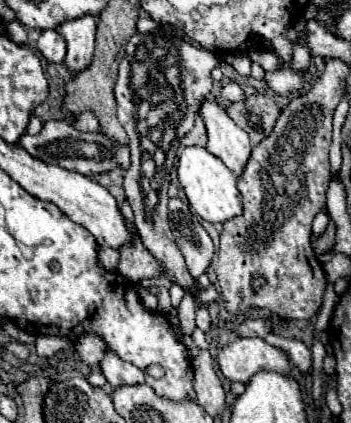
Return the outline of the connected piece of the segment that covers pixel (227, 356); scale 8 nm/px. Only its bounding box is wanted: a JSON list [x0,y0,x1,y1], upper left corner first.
[217,337,291,383]

